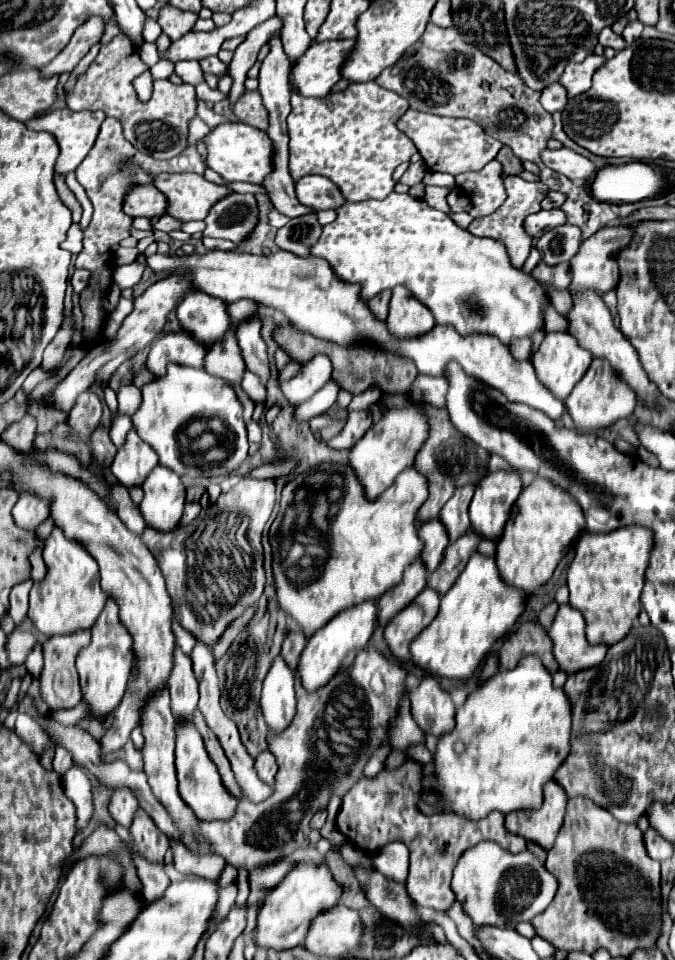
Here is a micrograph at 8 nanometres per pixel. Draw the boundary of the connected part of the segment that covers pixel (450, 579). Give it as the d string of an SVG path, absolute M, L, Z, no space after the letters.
M470 529L458 541L450 543L448 549L446 549L446 553L444 553L442 563L438 565L438 569L428 575L428 587L432 587L440 595L444 595L454 585L454 581L462 573L462 569L466 567L470 555L476 553L480 539L482 537L476 531Z

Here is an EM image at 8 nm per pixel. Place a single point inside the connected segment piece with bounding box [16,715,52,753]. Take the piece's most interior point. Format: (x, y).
(29, 729)

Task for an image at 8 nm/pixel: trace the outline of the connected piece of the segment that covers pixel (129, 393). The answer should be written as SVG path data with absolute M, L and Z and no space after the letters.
M122 385L118 389L118 411L116 415L134 415L142 403L140 389L134 385Z

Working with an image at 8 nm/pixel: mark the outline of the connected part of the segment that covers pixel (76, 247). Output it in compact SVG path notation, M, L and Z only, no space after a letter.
M72 225L70 229L68 229L68 237L66 237L66 241L62 243L62 247L64 249L68 249L68 251L82 251L82 231L80 231L80 227L78 225Z

